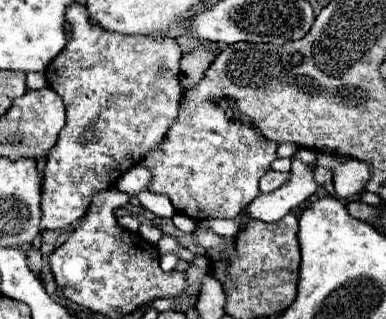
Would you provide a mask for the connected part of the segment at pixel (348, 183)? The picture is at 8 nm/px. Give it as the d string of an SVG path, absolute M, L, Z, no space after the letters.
M318 153L318 167L326 167L334 173L334 191L338 199L350 199L360 195L370 179L370 163L358 159L338 159L328 153Z

